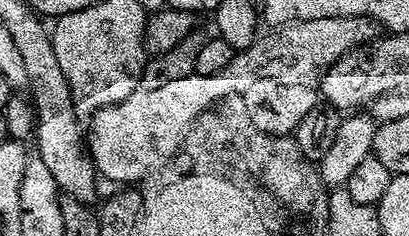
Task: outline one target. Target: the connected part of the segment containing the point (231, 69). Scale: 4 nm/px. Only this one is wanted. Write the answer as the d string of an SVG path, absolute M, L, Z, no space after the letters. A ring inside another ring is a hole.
M328 17L311 21L295 21L292 25L274 28L269 31L273 33L267 34L266 37L265 34L258 36L257 42L251 47L234 52L231 63L227 63L227 67L223 67L223 71L215 75L193 73L190 77L174 79L164 87L155 87L155 91L138 88L136 93L127 95L127 99L123 99L118 105L109 105L108 108L100 110L93 119L95 121L91 133L93 143L91 161L96 172L104 180L106 177L109 181L125 181L121 183L137 183L133 181L143 180L148 173L156 174L159 167L164 166L180 149L186 131L205 108L227 95L245 94L247 87L251 87L251 83L259 83L259 79L275 79L279 83L292 85L302 84L317 68L320 70L323 66L328 67L342 54L349 52L354 44L353 29L349 25L352 24L348 20Z

